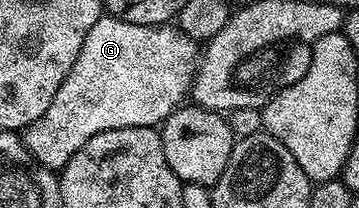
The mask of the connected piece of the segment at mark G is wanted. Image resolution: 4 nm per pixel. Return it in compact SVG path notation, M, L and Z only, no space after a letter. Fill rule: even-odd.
M103 16L93 25L91 32L87 32L87 40L83 40L83 48L59 92L55 92L55 100L51 100L47 112L25 127L23 145L33 155L34 163L57 172L69 163L79 148L83 148L83 144L87 144L87 140L91 140L91 136L119 128L160 127L186 101L193 77L197 74L198 61L198 43L172 25L144 26Z

